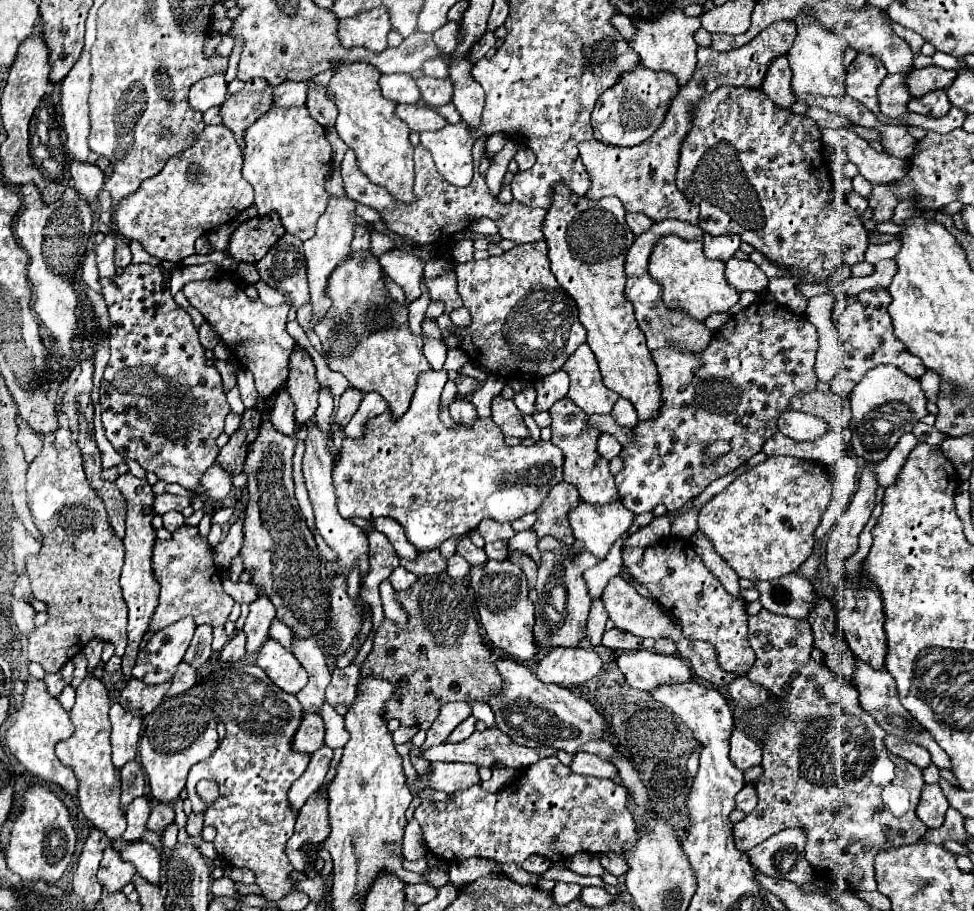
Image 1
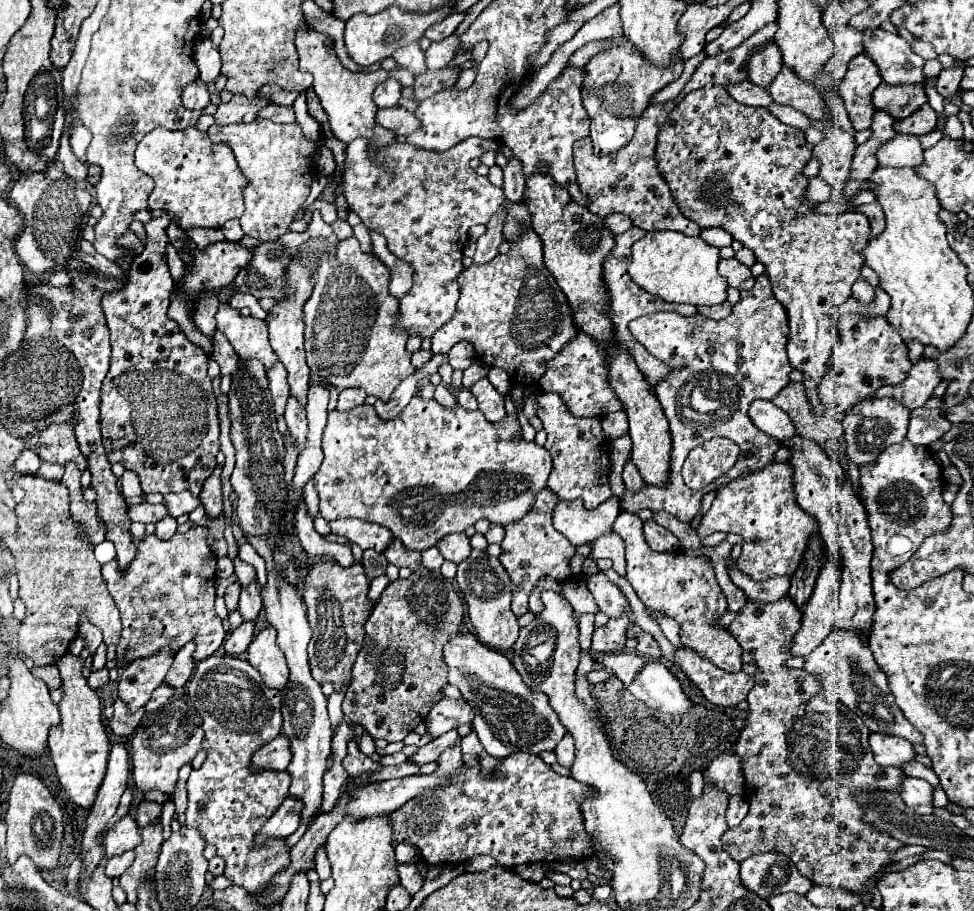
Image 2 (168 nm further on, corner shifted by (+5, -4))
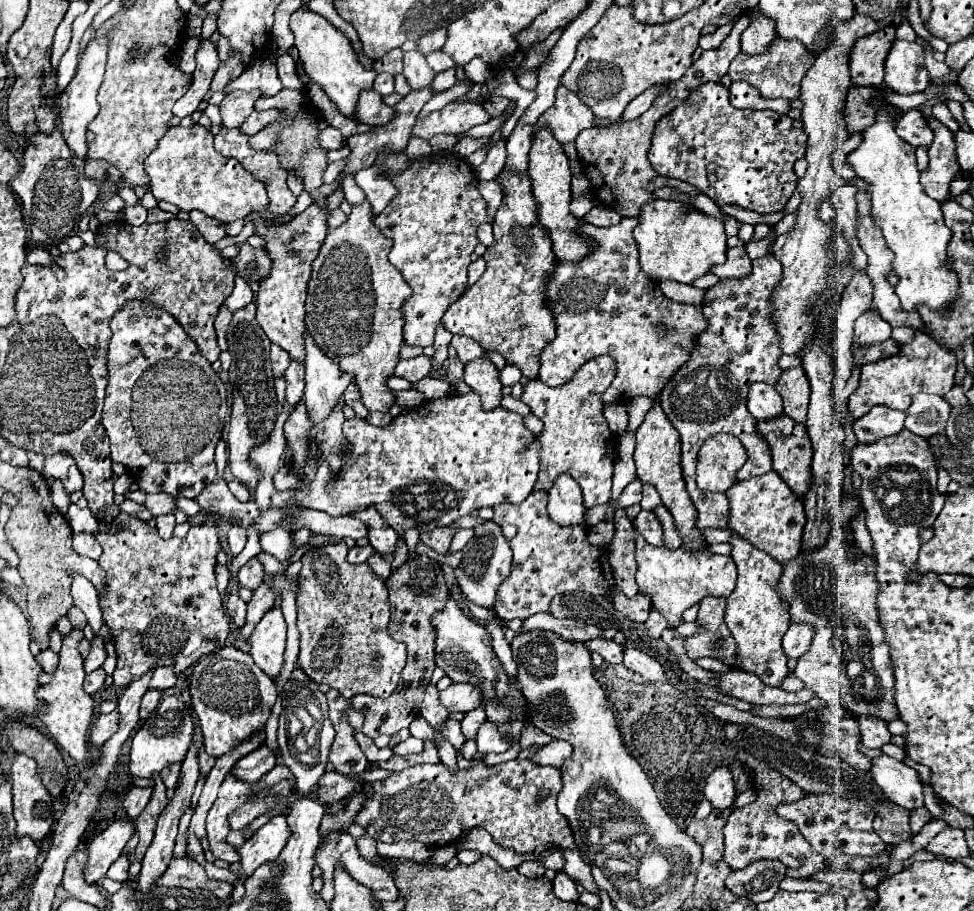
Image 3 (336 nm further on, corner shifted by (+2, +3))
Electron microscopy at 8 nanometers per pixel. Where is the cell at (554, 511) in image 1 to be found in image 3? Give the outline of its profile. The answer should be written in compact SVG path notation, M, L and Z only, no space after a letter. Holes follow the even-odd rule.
M533 491L525 501L517 505L511 503L497 505L493 521L497 525L511 523L517 527L517 535L509 541L513 551L511 575L499 587L497 603L495 603L495 613L503 621L527 619L535 613L545 613L549 611L551 599L559 593L585 591L589 595L605 595L609 587L615 587L613 605L621 615L629 617L635 623L643 623L649 617L649 609L651 609L649 597L637 593L637 599L627 599L617 589L607 561L607 551L587 545L583 525L577 525L575 531L575 527L561 527L549 519L545 491Z

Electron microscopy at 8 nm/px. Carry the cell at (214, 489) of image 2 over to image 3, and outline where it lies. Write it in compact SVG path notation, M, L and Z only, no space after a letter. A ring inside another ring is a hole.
M117 515L113 525L123 525L119 533L107 533L107 525L101 525L95 535L103 547L103 555L99 565L107 573L107 591L101 593L101 611L107 627L115 633L115 649L117 649L117 669L113 679L117 687L127 687L133 679L145 675L149 669L159 665L175 665L175 671L181 673L189 665L193 665L199 657L221 649L229 635L229 621L223 609L221 593L215 585L215 565L217 553L221 551L221 541L217 535L219 519L217 515L205 515L201 525L193 525L187 537L177 539L161 539L153 527L149 527L141 519L133 519L131 515Z

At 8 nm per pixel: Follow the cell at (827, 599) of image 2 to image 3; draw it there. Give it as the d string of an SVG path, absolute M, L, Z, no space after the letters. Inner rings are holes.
M793 623L783 637L783 651L787 657L801 657L813 639L813 627L809 623Z

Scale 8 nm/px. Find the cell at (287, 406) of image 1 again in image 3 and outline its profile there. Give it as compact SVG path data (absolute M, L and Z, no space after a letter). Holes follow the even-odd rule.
M271 345L271 363L275 377L285 377L285 369L289 367L289 355L277 345Z

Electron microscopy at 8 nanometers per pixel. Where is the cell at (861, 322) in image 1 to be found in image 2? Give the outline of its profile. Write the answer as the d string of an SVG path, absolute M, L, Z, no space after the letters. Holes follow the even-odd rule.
M844 314L840 316L840 338L830 358L830 370L818 386L818 394L828 408L836 412L846 412L850 410L850 406L874 394L880 386L902 382L908 370L908 348L900 334L886 322L886 318L860 320L858 316Z

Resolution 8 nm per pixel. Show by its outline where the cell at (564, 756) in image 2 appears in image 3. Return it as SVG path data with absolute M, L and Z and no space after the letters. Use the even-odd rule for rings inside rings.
M528 725L521 733L521 750L524 750L533 745L546 745L551 743L551 741L553 741L553 737L551 737L551 735L546 734L540 729L533 727L532 725Z

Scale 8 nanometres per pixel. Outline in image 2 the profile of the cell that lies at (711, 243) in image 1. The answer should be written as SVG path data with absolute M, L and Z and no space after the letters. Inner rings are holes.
M718 226L702 230L702 232L700 232L700 238L702 238L704 242L708 242L710 246L718 246L718 248L732 244L732 236L730 236L726 230L718 228Z

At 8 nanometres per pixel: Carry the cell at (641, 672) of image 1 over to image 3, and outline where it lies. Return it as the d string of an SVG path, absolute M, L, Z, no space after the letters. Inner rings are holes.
M593 639L593 641L587 641L585 647L589 651L599 653L605 659L605 663L623 663L623 645L619 645L615 641Z

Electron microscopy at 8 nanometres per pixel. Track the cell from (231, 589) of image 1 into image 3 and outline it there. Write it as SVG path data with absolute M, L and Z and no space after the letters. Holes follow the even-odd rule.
M233 525L229 529L229 535L227 535L227 543L229 543L229 553L231 555L239 555L245 547L245 541L247 541L247 533L243 527L239 525Z

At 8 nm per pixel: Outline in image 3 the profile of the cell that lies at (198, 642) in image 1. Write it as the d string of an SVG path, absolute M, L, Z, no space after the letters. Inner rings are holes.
M157 667L153 671L149 689L169 689L177 683L177 673L173 671L173 667Z

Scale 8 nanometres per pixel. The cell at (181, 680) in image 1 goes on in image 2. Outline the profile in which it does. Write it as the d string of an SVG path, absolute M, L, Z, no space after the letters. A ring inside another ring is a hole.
M158 686L154 692L152 692L152 698L146 702L146 710L148 712L154 712L154 710L158 710L162 704L166 704L166 700L168 698L172 698L172 694L174 694L174 688L170 688L170 686Z

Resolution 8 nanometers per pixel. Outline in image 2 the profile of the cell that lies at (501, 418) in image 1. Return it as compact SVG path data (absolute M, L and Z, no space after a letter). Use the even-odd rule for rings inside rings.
M480 378L476 384L472 384L470 392L476 396L478 408L484 412L486 420L500 422L506 416L504 398L496 392L496 388L490 384L488 378Z

